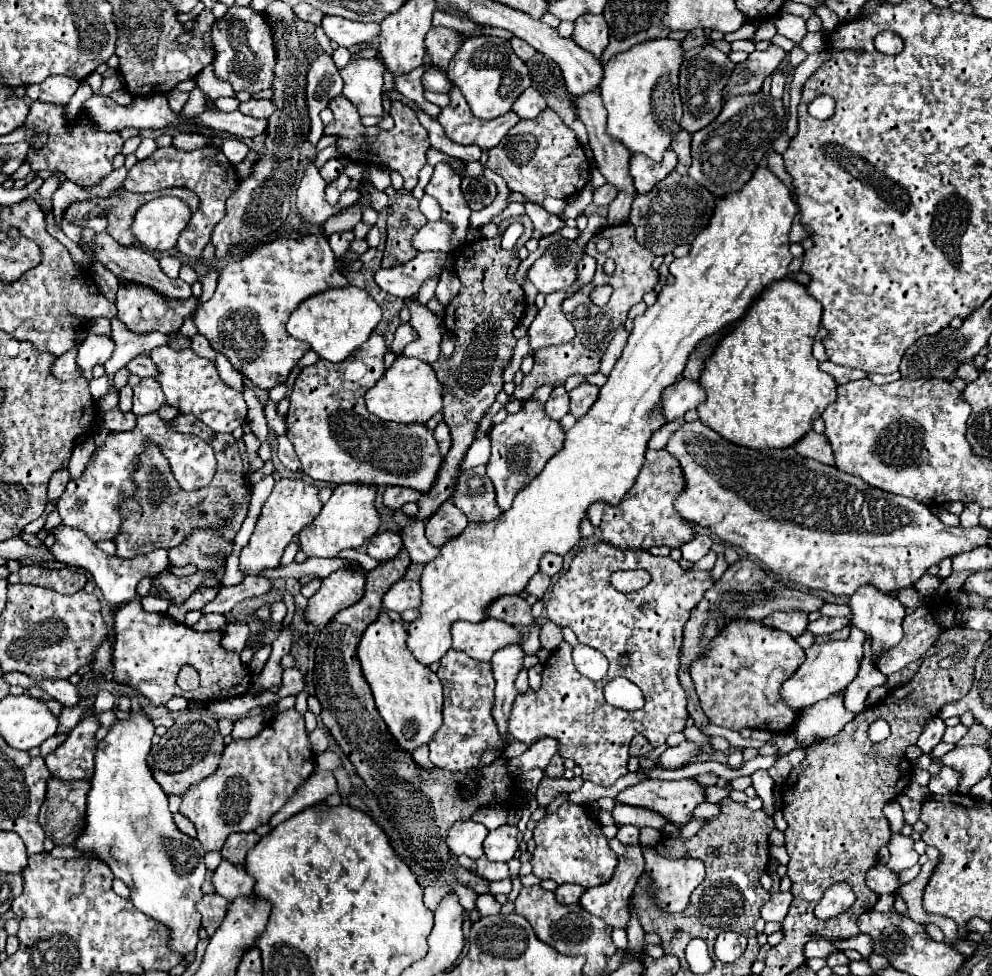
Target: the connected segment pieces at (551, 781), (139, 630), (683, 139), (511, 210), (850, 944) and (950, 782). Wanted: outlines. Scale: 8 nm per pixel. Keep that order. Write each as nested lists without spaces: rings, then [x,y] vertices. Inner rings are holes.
[[[544,776],[538,792],[536,792],[536,800],[540,806],[548,806],[556,796],[560,796],[562,792],[572,792],[578,790],[582,786],[582,778],[574,778],[574,780],[564,780],[564,778],[550,778]]]
[[[134,598],[126,604],[122,604],[120,610],[114,612],[114,680],[140,690],[154,706],[166,704],[174,696],[184,696],[190,702],[212,702],[212,700],[224,700],[230,696],[246,694],[250,690],[250,682],[252,682],[250,668],[242,664],[240,654],[224,650],[220,646],[222,636],[224,636],[224,632],[218,632],[218,630],[198,632],[186,624],[172,620],[170,616],[144,612],[140,600]],[[186,664],[192,666],[200,674],[200,688],[194,692],[180,692],[180,688],[176,684],[176,676],[178,676],[180,668]]]
[[[680,130],[676,134],[676,138],[672,140],[672,150],[678,154],[678,166],[676,166],[676,172],[678,174],[686,174],[688,168],[690,168],[690,134],[686,130]]]
[[[511,202],[509,203],[503,212],[496,216],[492,222],[494,224],[499,225],[504,219],[509,218],[511,216],[519,216],[525,214],[525,208],[521,203]]]
[[[860,934],[856,938],[848,938],[848,940],[832,940],[832,944],[840,950],[846,950],[846,948],[852,948],[856,952],[862,954],[864,960],[868,960],[872,956],[872,940],[866,936],[866,934]]]
[[[942,766],[942,770],[940,770],[936,776],[930,778],[928,790],[930,790],[932,794],[940,794],[940,796],[952,794],[952,792],[956,792],[956,788],[958,788],[958,780],[960,780],[960,774],[958,774],[956,770],[952,770],[952,768],[948,768],[948,766]]]

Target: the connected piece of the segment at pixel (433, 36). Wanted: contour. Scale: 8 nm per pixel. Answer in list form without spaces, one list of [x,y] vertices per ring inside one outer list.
[[[430,28],[426,34],[426,50],[436,68],[446,70],[448,62],[460,50],[464,38],[452,28]]]

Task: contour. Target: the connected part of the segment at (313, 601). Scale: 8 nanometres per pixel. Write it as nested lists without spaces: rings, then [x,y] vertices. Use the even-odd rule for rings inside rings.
[[[340,568],[322,580],[320,590],[308,600],[306,618],[322,628],[334,614],[356,604],[364,594],[366,572],[360,568]]]

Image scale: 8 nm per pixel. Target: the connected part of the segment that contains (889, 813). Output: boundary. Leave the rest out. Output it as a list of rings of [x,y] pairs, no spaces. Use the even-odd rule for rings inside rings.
[[[896,800],[888,802],[888,804],[884,806],[884,814],[886,814],[888,822],[890,822],[890,828],[892,828],[892,832],[900,832],[902,824],[904,824],[904,814],[902,814],[902,808],[900,808],[900,804],[898,804]]]

